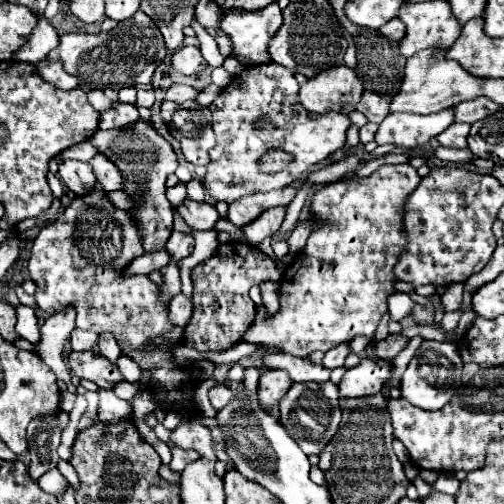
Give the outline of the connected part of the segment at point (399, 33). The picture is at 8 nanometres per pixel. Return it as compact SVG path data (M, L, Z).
M391 19L387 21L381 29L379 29L387 39L393 39L393 41L401 41L403 39L403 33L405 33L405 25L401 19Z

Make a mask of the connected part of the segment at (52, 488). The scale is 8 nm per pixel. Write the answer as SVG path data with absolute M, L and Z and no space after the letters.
M57 468L43 474L38 479L37 484L43 491L54 496L64 494L69 486L68 482Z

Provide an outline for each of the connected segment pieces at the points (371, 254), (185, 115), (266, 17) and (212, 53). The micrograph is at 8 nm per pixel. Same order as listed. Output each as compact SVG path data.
M381 165L369 177L351 175L329 183L313 193L311 199L311 221L313 231L301 251L301 255L285 269L281 281L281 309L277 315L263 323L253 323L243 335L243 341L257 345L275 345L289 355L309 357L313 351L329 351L331 347L351 341L357 335L373 337L381 317L387 313L387 297L393 295L397 277L393 267L405 253L405 231L403 213L405 197L409 197L421 177L415 167L405 165Z
M195 101L175 105L163 103L161 115L171 135L181 143L185 159L193 165L207 165L209 151L215 147L215 135L209 123L209 109Z
M277 3L261 11L223 11L221 31L233 43L233 55L243 65L271 63L267 45L281 27L281 9Z
M193 19L193 23L191 23L191 27L195 29L195 33L197 33L197 39L199 39L199 43L201 43L201 53L203 53L203 57L205 57L205 61L211 65L211 67L219 67L219 65L223 65L223 55L219 53L219 49L217 49L217 43L215 43L215 39Z

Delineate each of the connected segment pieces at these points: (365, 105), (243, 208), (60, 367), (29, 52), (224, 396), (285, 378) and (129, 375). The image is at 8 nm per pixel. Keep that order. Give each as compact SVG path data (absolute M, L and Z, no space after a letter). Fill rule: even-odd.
M367 89L357 103L357 111L361 111L371 123L381 123L381 119L389 115L389 99L385 99L385 95L377 95L377 91Z
M287 187L283 191L245 195L245 197L237 199L233 205L229 205L227 221L231 221L237 227L245 227L247 223L251 223L265 209L277 207L277 205L289 205L289 201L293 197L295 197L295 189L293 187Z
M67 309L67 313L55 313L41 325L41 343L33 343L33 353L37 353L49 367L53 367L55 375L63 379L67 389L76 391L71 383L71 373L63 361L63 349L69 341L71 331L75 329L75 311Z
M41 17L39 25L35 27L35 33L29 37L29 41L19 51L15 51L13 59L27 61L27 63L37 63L45 57L47 51L51 51L57 45L57 37L59 35L57 35L55 27L45 17Z
M215 385L211 391L209 391L209 399L211 399L211 405L217 409L217 411L221 411L225 405L229 405L231 401L233 401L233 391L231 391L231 387L227 387L227 385Z
M265 371L257 387L257 397L261 407L271 409L273 405L277 405L279 399L289 391L291 383L293 381L289 379L289 375L285 375L285 371Z
M121 355L121 357L119 357L117 367L119 367L119 371L121 371L121 375L123 375L125 381L137 383L137 381L141 379L141 369L139 369L139 365L137 365L135 361L131 361L127 355Z

